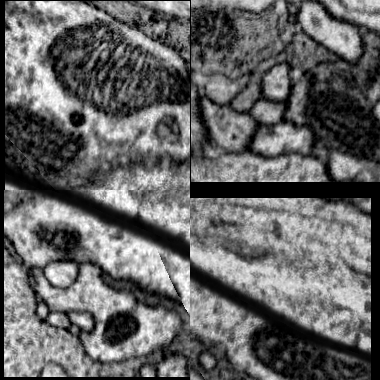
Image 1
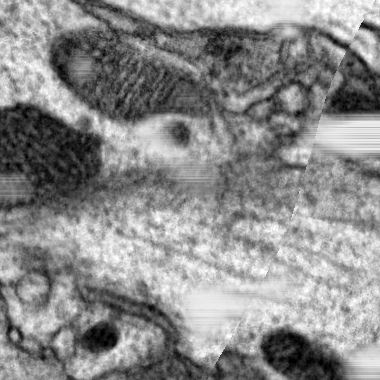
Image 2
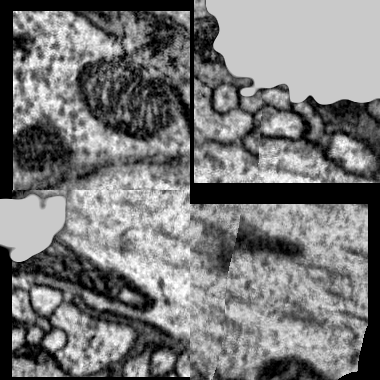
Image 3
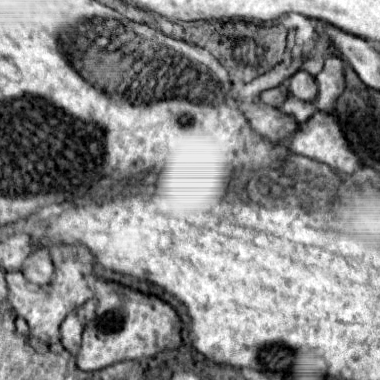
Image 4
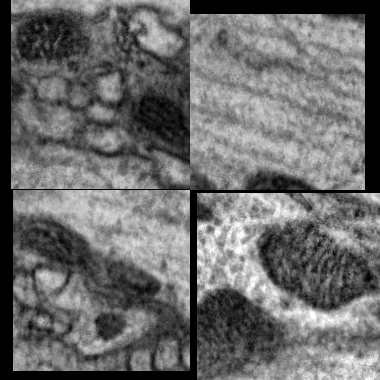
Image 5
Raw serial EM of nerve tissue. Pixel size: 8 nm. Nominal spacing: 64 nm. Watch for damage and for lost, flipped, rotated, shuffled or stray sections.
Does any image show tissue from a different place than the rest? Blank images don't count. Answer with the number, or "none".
none

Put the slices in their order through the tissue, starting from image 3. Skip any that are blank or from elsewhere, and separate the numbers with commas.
3, 5, 1, 2, 4

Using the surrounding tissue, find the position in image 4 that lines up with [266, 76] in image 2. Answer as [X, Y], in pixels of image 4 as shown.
[272, 65]

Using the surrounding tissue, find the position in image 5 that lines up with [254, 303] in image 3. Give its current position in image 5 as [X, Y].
[248, 124]

